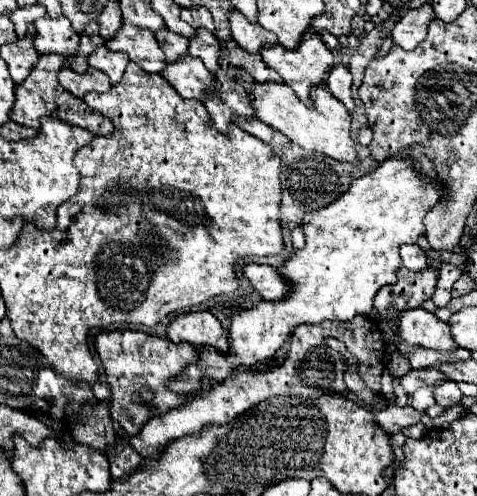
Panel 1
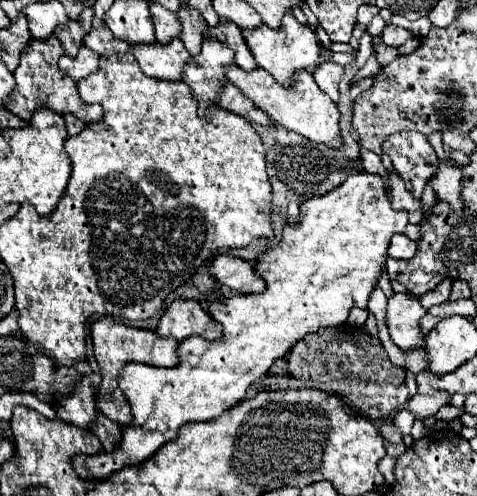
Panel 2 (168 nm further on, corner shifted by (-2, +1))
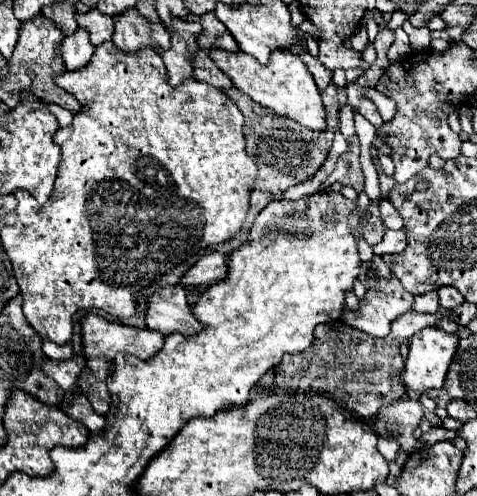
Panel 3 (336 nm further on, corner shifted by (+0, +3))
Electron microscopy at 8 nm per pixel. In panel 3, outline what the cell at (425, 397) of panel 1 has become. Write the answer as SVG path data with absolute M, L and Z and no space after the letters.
M381 436L379 438L379 452L381 452L381 456L387 458L387 462L397 458L397 450L399 450L397 438L393 438L393 436Z

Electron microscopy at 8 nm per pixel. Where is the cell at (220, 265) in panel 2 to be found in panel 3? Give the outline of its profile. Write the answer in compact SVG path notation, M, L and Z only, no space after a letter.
M211 252L199 258L179 280L181 286L203 286L223 280L227 274L227 256L221 252Z

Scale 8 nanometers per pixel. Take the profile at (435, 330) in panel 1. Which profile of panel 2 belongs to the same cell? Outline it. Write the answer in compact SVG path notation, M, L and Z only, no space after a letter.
M395 294L387 304L387 326L391 340L403 350L411 352L423 348L425 334L419 328L419 320L425 316L425 308L419 300L407 294Z

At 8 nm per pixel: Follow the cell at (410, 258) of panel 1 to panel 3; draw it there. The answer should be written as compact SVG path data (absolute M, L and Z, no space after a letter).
M387 230L383 240L373 246L373 252L379 254L379 256L397 254L397 252L403 252L405 246L407 246L407 240L405 240L405 232L403 230Z

